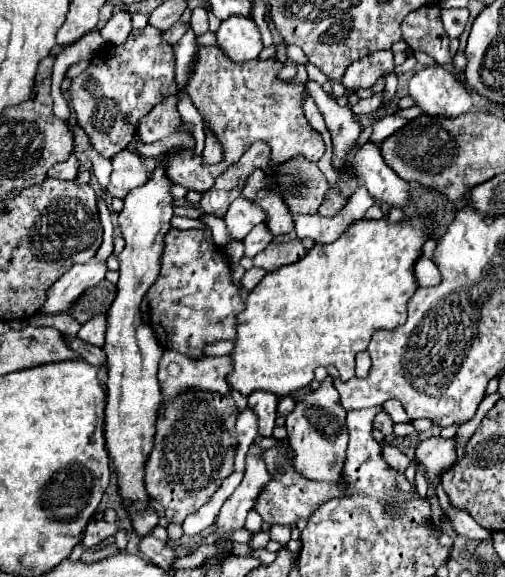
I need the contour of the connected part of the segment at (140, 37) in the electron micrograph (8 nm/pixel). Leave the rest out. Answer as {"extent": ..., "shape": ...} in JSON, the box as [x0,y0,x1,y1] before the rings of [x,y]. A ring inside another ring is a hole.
{"extent":[68,26,176,158],"shape":[[[146,26],[142,30],[132,30],[122,46],[104,48],[102,60],[94,60],[86,72],[72,80],[68,90],[70,104],[80,126],[88,134],[92,148],[100,156],[112,158],[128,148],[136,136],[140,118],[146,116],[162,96],[176,94],[174,70],[172,46],[162,40],[158,28]]]}

